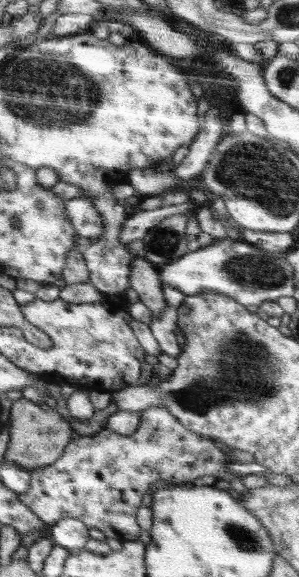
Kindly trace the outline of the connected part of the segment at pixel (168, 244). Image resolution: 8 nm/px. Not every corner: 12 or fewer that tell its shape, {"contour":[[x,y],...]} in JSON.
{"contour":[[186,214],[143,237],[141,256],[159,268],[189,252]]}

